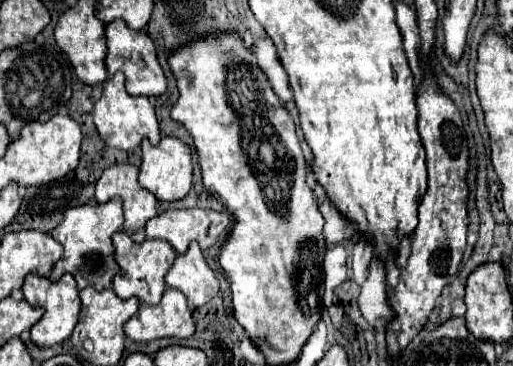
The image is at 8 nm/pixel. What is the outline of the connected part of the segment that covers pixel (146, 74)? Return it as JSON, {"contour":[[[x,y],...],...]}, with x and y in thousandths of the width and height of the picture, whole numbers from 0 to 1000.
{"contour":[[[226,52],[207,68],[207,107],[211,107],[207,189],[214,205],[226,194],[238,194],[246,205],[246,249],[253,260],[308,265],[324,249],[324,205],[308,172],[300,112],[288,101],[285,85],[257,85],[253,74],[246,74],[242,52]]]}

